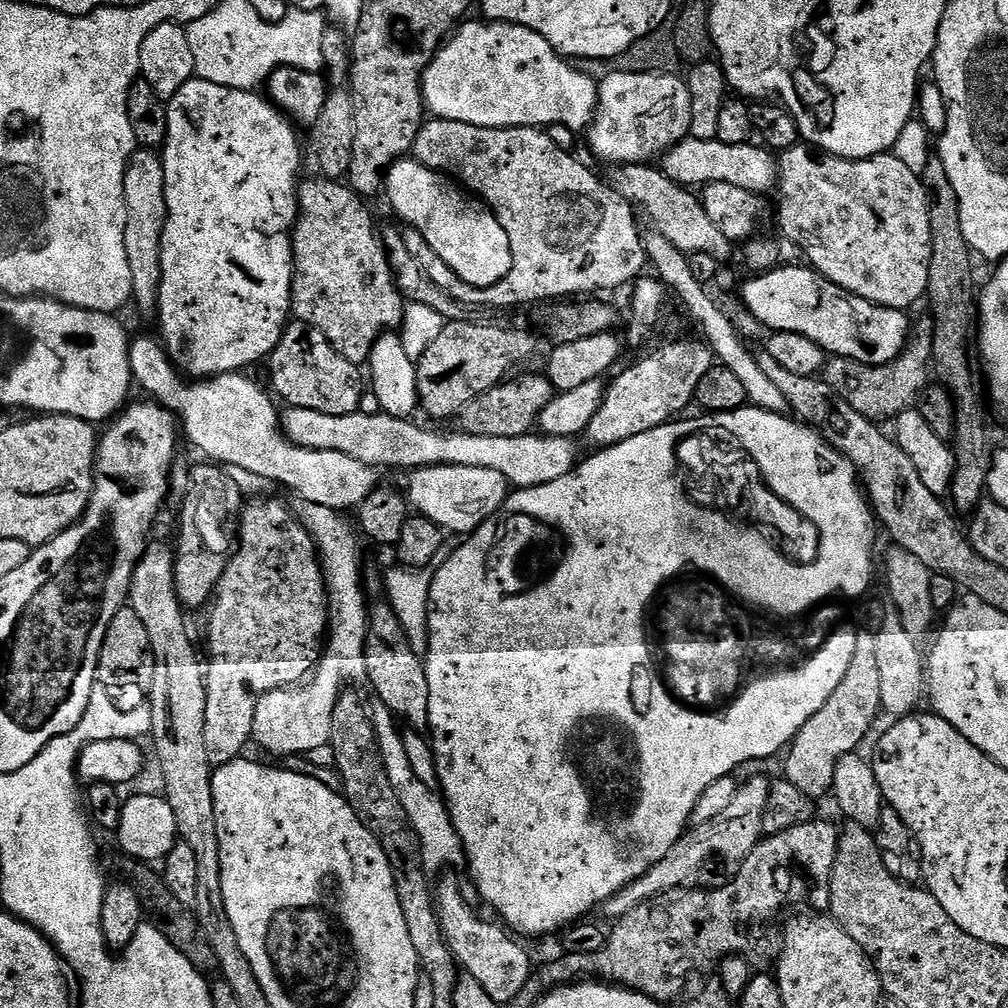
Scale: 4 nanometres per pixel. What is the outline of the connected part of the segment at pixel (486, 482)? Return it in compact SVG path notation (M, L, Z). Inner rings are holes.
M437 464L435 468L409 471L408 503L419 515L433 520L445 533L471 534L481 528L494 513L500 511L510 495L510 485L502 474L476 466Z

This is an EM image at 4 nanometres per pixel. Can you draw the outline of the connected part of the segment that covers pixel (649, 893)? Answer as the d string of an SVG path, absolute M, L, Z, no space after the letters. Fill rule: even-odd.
M752 776L745 784L743 781L736 789L734 802L730 802L730 807L723 814L718 814L714 822L702 822L689 827L682 839L649 872L627 884L618 894L611 896L602 905L602 912L609 916L609 921L620 920L626 914L630 914L636 906L642 906L642 902L653 900L656 896L695 881L692 879L699 874L700 867L715 856L733 862L745 860L762 839L762 814L766 814L766 798L770 798L771 789L769 777Z

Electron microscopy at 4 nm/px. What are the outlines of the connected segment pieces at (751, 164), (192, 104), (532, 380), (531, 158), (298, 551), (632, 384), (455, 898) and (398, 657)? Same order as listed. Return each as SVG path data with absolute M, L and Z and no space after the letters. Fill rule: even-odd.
M718 139L681 140L664 153L662 170L675 184L683 184L689 190L699 189L705 184L722 182L729 186L738 186L738 190L768 194L771 188L773 191L777 187L780 179L777 157L769 149L756 142L742 146L726 146L726 142Z
M199 78L188 80L186 86L182 86L182 90L178 90L178 94L174 94L174 98L167 101L166 107L168 109L168 137L164 139L164 147L162 149L164 173L166 174L166 222L162 230L162 246L160 247L162 276L160 278L160 293L156 299L155 310L155 315L157 317L160 316L161 337L159 336L159 339L162 341L164 351L168 353L168 359L175 364L177 372L185 377L211 378L214 376L225 376L228 372L243 373L245 370L248 370L244 368L258 363L260 359L261 363L265 358L272 355L272 351L278 346L285 328L290 323L290 313L292 310L292 230L295 228L298 219L298 185L302 179L302 173L300 173L300 136L296 133L298 128L289 117L285 116L271 100L265 98L259 91L243 92L242 90L234 90L226 86L218 86L214 82L206 82Z
M547 375L520 376L517 380L505 379L494 385L486 394L474 398L458 413L459 431L467 436L497 436L514 438L527 436L537 427L542 410L552 400L554 389Z
M432 118L421 124L411 155L419 164L425 164L435 172L443 172L463 185L469 193L479 197L495 214L498 222L502 222L506 238L510 238L510 274L494 286L475 288L470 286L470 282L462 282L462 278L458 278L458 274L442 262L442 258L429 253L426 238L422 238L420 232L408 230L403 233L406 250L410 250L412 257L430 270L432 281L441 290L462 305L516 308L519 304L540 304L543 300L556 302L561 298L578 298L574 296L580 296L583 292L604 294L600 292L620 288L623 284L631 285L648 264L642 228L636 225L638 216L632 205L621 198L611 183L603 184L582 161L575 160L577 157L573 153L558 150L543 128L483 128L470 126L466 122Z
M264 498L243 505L238 517L238 543L210 601L208 652L212 657L209 660L207 657L204 681L206 758L212 766L228 764L243 753L240 751L252 740L254 710L260 697L279 688L299 685L319 661L330 628L328 594L315 541L291 507L287 508L280 500L260 499Z
M695 339L664 344L637 364L630 365L625 372L617 371L611 377L612 384L610 380L605 387L598 412L590 418L586 433L586 440L593 444L593 449L609 448L618 442L626 442L626 438L646 434L646 430L675 421L683 413L680 411L695 401L698 382L702 382L706 370L714 367L712 349L703 339Z
M444 874L434 888L436 912L440 915L442 934L450 946L452 956L457 965L470 978L478 981L478 986L494 998L498 1006L507 1006L526 986L526 982L534 975L534 963L528 957L528 952L519 944L519 939L512 940L513 933L507 927L499 923L491 924L483 920L478 913L472 912L470 905L464 901L464 892L460 884L455 880L455 875ZM500 927L500 928L499 928ZM512 935L512 936L511 936Z
M387 602L371 605L364 657L368 675L366 684L376 691L379 703L387 708L401 725L421 734L427 733L430 722L430 682L426 678L424 660L421 653L413 650L398 614Z

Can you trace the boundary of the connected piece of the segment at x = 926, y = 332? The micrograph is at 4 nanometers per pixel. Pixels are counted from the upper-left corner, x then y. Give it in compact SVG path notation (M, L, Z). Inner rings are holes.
M924 318L917 328L915 325L908 343L904 345L903 352L896 360L892 360L889 364L863 364L845 356L832 356L822 369L822 379L828 383L830 390L834 390L834 394L841 396L846 402L850 402L850 406L854 406L854 410L858 410L858 414L877 422L885 422L884 420L892 422L903 411L911 409L919 401L920 393L929 387L931 367L932 322L931 319Z

